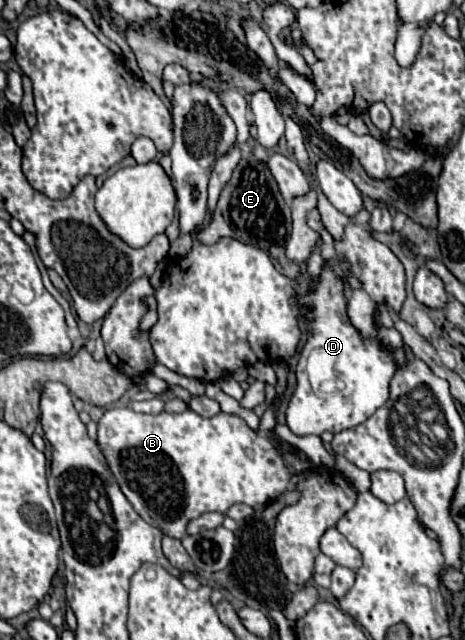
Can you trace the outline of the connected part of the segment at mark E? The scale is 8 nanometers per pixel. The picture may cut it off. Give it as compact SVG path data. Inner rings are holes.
M242 157L232 173L232 179L220 193L214 219L206 229L198 233L198 237L202 239L202 243L216 243L222 237L234 237L242 243L254 245L270 255L272 263L278 267L280 273L288 277L298 277L302 273L302 267L292 261L286 261L284 257L286 241L290 239L290 229L292 229L290 205L284 201L278 183L274 181L274 175L270 173L270 169L266 169L266 163L260 159Z

